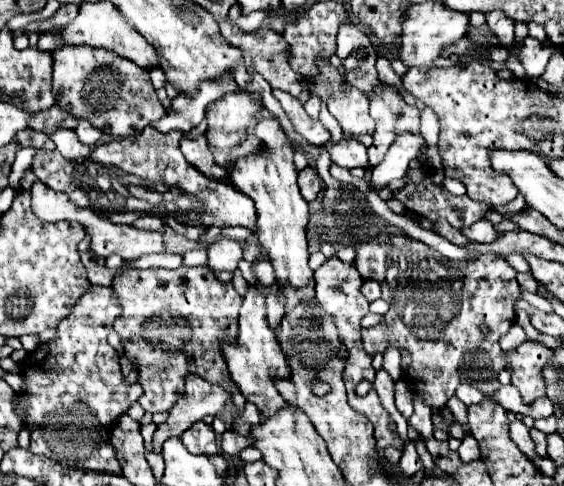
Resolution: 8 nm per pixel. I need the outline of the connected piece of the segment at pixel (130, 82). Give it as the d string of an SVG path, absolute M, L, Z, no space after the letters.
M63 46L57 48L53 56L55 88L61 92L57 104L77 118L87 118L105 134L117 138L137 138L145 126L167 116L167 110L151 86L149 74L131 60L91 46Z

